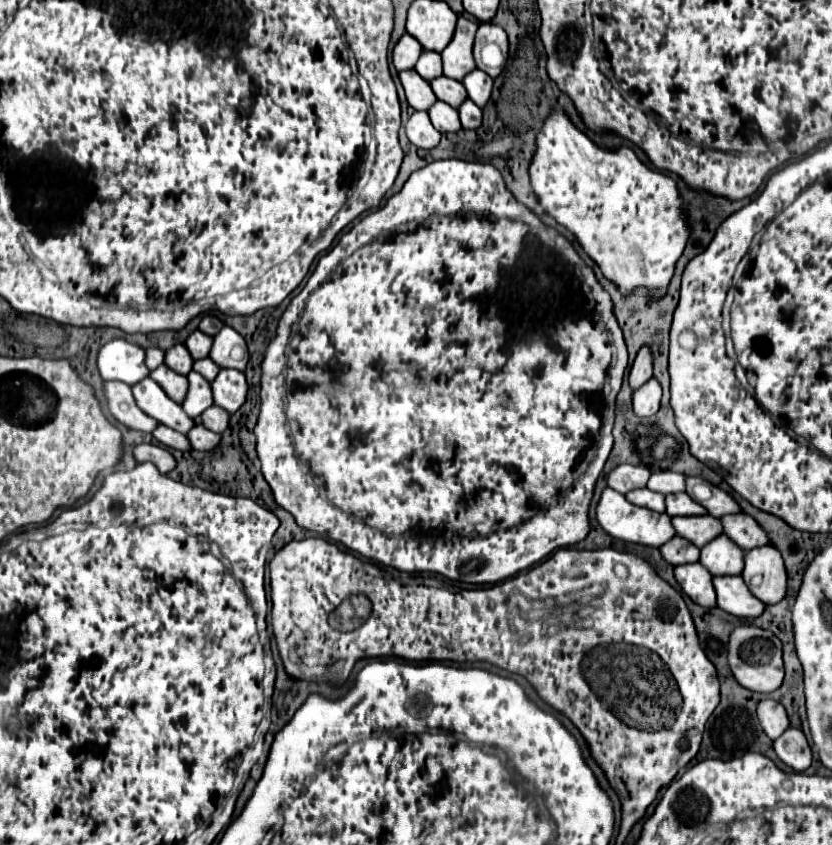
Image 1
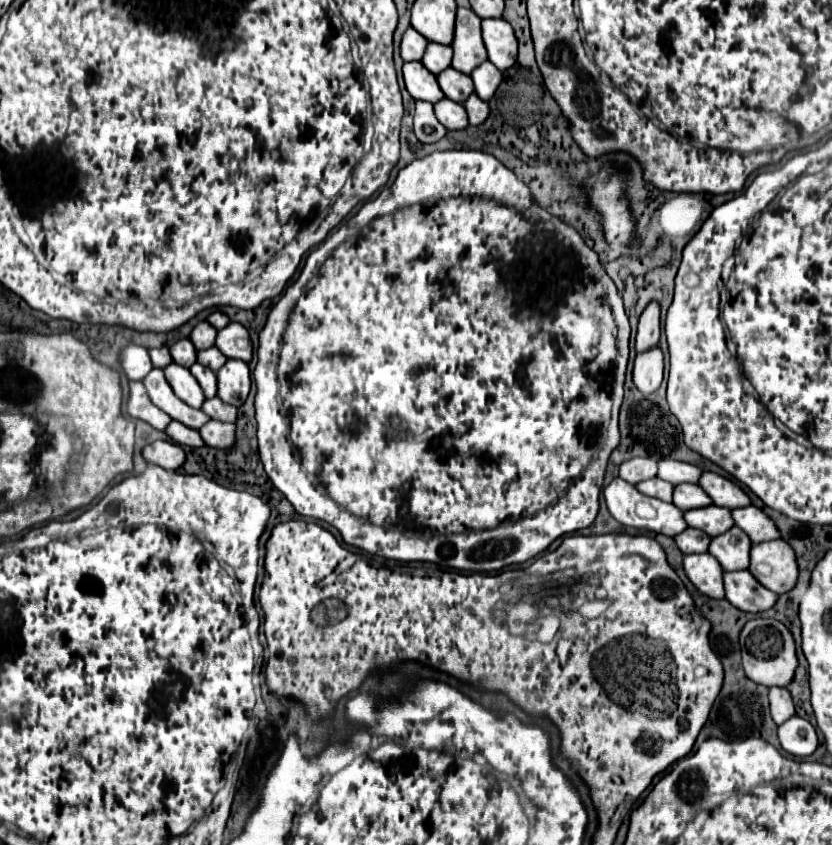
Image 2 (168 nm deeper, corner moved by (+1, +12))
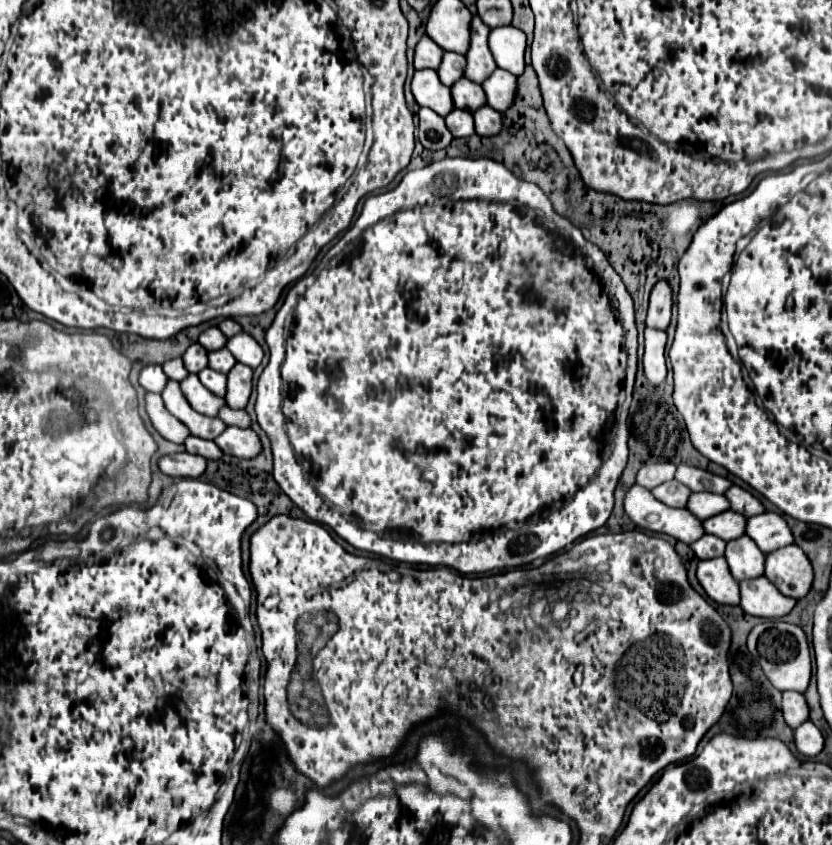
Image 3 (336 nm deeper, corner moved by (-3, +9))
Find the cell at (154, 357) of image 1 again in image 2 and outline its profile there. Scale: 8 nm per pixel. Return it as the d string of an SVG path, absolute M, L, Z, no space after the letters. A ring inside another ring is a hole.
M166 347L150 349L150 357L152 357L154 367L158 367L158 369L164 369L164 367L168 367L172 363L172 355L170 355L170 351Z

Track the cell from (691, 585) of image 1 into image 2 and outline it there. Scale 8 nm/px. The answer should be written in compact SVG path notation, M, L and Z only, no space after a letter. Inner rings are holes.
M710 553L686 555L684 571L700 593L712 599L724 599L724 583L722 583L724 569L720 567L716 557L712 557Z

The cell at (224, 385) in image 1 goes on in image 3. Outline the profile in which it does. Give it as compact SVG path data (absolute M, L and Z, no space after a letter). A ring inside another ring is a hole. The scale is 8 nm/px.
M236 364L228 372L228 392L224 400L230 408L246 408L250 394L252 394L252 368Z

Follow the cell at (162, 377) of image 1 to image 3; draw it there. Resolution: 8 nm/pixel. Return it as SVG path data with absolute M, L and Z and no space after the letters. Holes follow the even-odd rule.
M188 374L182 382L180 388L186 396L186 400L190 402L190 406L206 416L216 416L216 412L226 404L224 398L216 398L210 390L204 390L202 382L198 380L196 374Z

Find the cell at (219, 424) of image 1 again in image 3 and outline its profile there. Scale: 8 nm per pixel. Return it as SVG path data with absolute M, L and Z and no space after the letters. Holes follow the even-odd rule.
M222 406L220 412L218 412L218 418L226 426L238 426L238 428L248 428L250 426L250 416L246 414L246 410L232 410L228 406Z

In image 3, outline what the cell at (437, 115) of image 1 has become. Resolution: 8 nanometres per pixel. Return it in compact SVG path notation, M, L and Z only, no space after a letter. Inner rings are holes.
M454 108L448 116L446 116L446 126L452 132L454 138L464 138L464 136L472 136L474 134L474 118L470 110L460 110Z

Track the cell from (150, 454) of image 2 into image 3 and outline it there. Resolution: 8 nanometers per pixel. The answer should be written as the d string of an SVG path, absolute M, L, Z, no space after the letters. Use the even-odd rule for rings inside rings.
M188 452L168 454L158 460L158 466L164 474L172 478L198 478L206 470L206 460Z

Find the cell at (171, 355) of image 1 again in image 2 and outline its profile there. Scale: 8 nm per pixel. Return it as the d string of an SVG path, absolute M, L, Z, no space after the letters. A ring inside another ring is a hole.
M180 339L178 343L174 343L170 347L170 353L172 353L174 363L182 367L192 367L196 363L196 347L192 345L190 339Z

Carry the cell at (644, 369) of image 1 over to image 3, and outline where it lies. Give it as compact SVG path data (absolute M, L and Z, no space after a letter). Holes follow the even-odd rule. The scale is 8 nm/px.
M658 282L650 294L650 308L646 316L646 326L666 330L670 324L670 310L672 310L672 290L668 282Z

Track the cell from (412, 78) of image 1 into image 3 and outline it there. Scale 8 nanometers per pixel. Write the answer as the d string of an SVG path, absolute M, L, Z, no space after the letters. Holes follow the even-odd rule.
M416 70L412 78L412 94L420 106L428 106L440 116L454 110L450 88L438 80L434 70Z

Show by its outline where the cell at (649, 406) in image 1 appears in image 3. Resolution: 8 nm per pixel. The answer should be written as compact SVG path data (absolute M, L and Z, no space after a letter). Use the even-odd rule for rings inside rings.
M646 328L644 332L644 376L652 386L660 386L666 378L666 332Z

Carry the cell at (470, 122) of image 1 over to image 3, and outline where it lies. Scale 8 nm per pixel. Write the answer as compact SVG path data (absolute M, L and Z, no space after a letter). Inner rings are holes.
M482 106L474 112L474 122L478 136L494 136L502 128L502 114L492 110L490 106Z

